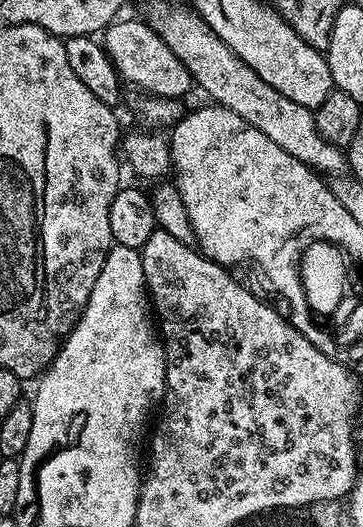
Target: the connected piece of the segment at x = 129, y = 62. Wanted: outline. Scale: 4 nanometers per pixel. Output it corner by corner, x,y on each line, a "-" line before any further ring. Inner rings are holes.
121,17
110,23
103,32
103,46
111,57
118,75
128,86
130,83
131,86
138,87
146,96
184,100
185,94
188,93
189,87
194,86
194,82
183,61
179,61
179,57
175,57
175,53
167,49
159,33
155,33
155,29
151,29
144,18
125,18

